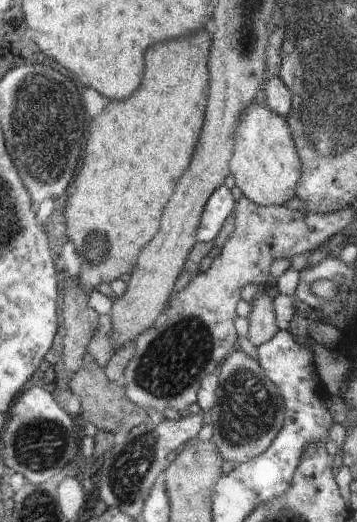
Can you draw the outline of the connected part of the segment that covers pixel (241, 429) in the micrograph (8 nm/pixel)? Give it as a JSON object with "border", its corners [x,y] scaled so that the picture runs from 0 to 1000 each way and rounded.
{"border":[[[667,665],[625,688],[605,716],[616,728],[616,749],[602,764],[599,780],[591,784],[597,818],[591,847],[616,862],[625,883],[650,883],[658,891],[681,889],[734,872],[784,826],[798,801],[790,755],[745,722],[745,713],[734,711],[728,697]]]}

